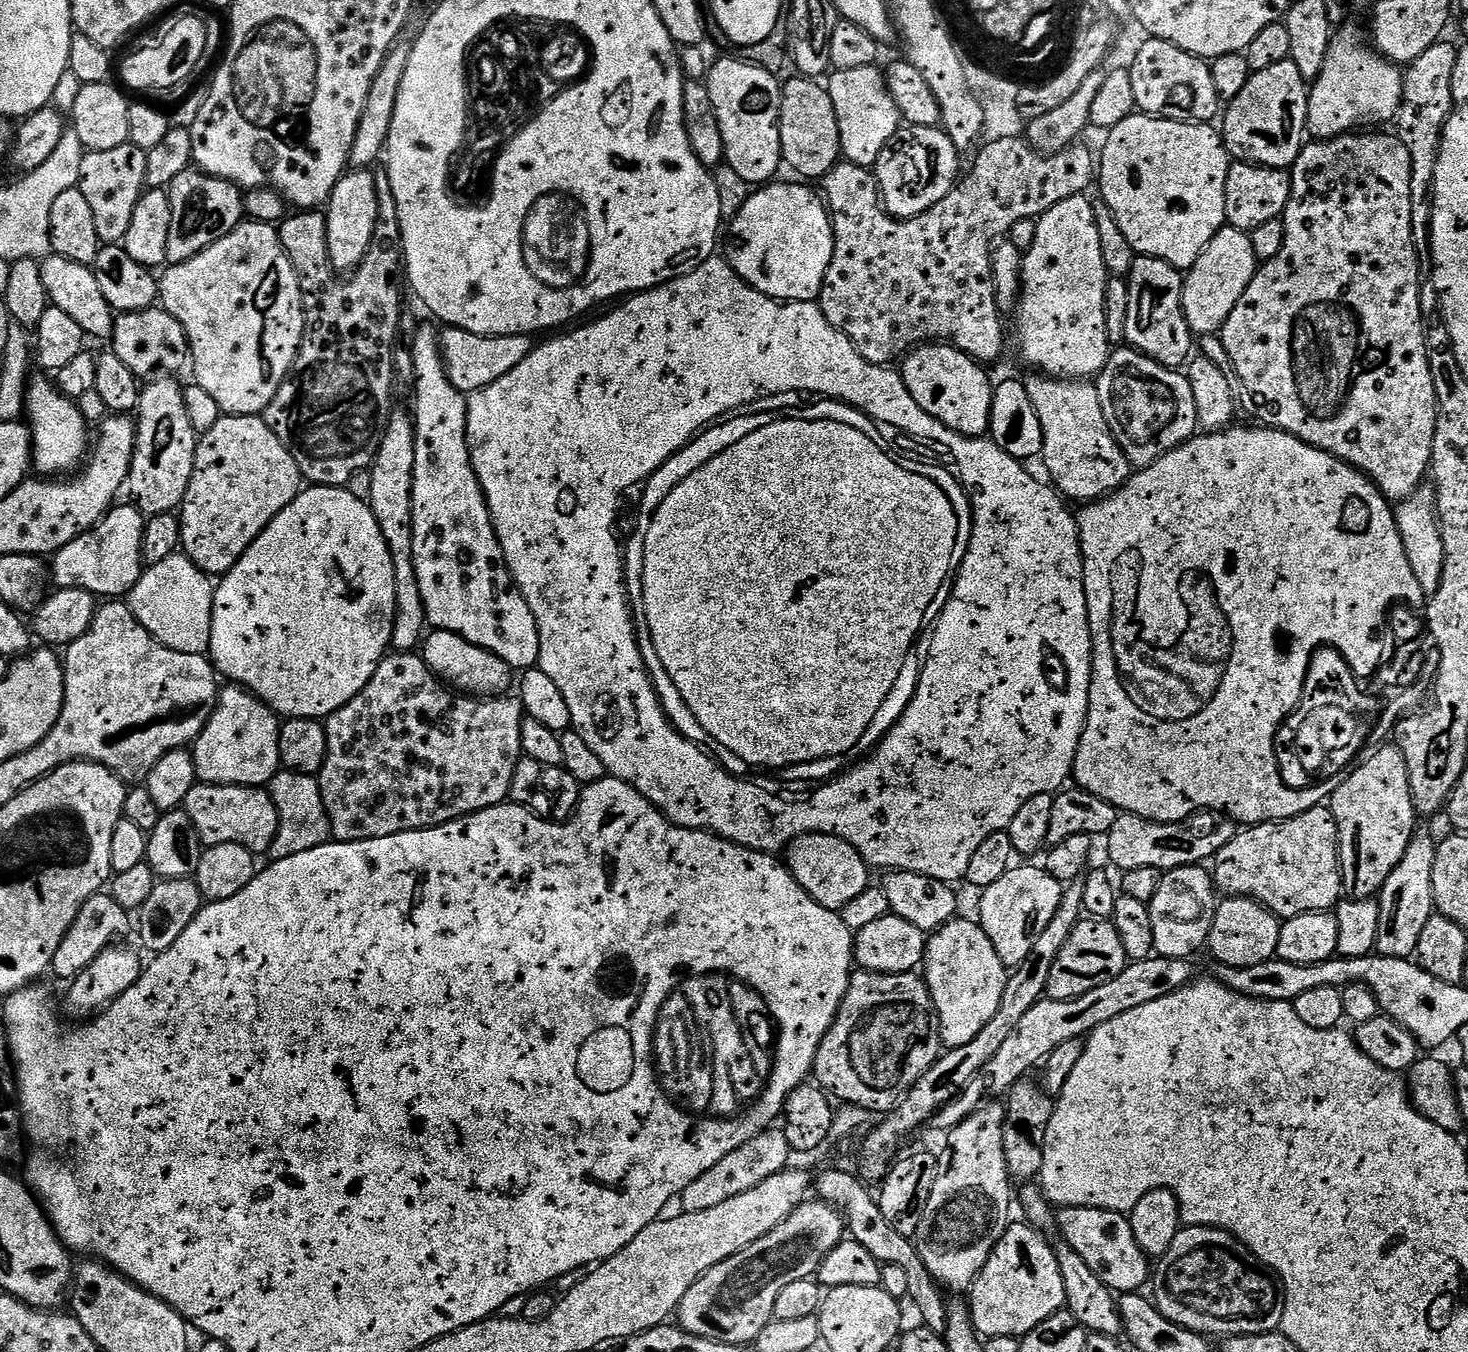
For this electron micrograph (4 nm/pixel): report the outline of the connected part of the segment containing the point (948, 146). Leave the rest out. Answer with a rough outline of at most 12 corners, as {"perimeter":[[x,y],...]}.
{"perimeter":[[901,126],[874,165],[885,210],[909,220],[958,183],[939,127]]}

